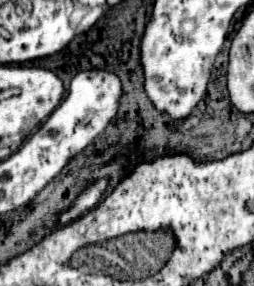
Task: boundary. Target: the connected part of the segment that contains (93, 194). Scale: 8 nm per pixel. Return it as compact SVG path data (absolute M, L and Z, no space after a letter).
M100 180L100 182L92 184L88 190L84 190L84 192L80 194L80 198L76 200L76 206L70 208L68 212L64 212L64 214L60 216L60 222L66 224L66 222L70 222L70 220L74 220L74 218L78 218L78 216L82 216L82 214L86 214L88 210L92 210L92 208L100 202L106 186L108 186L108 180Z

